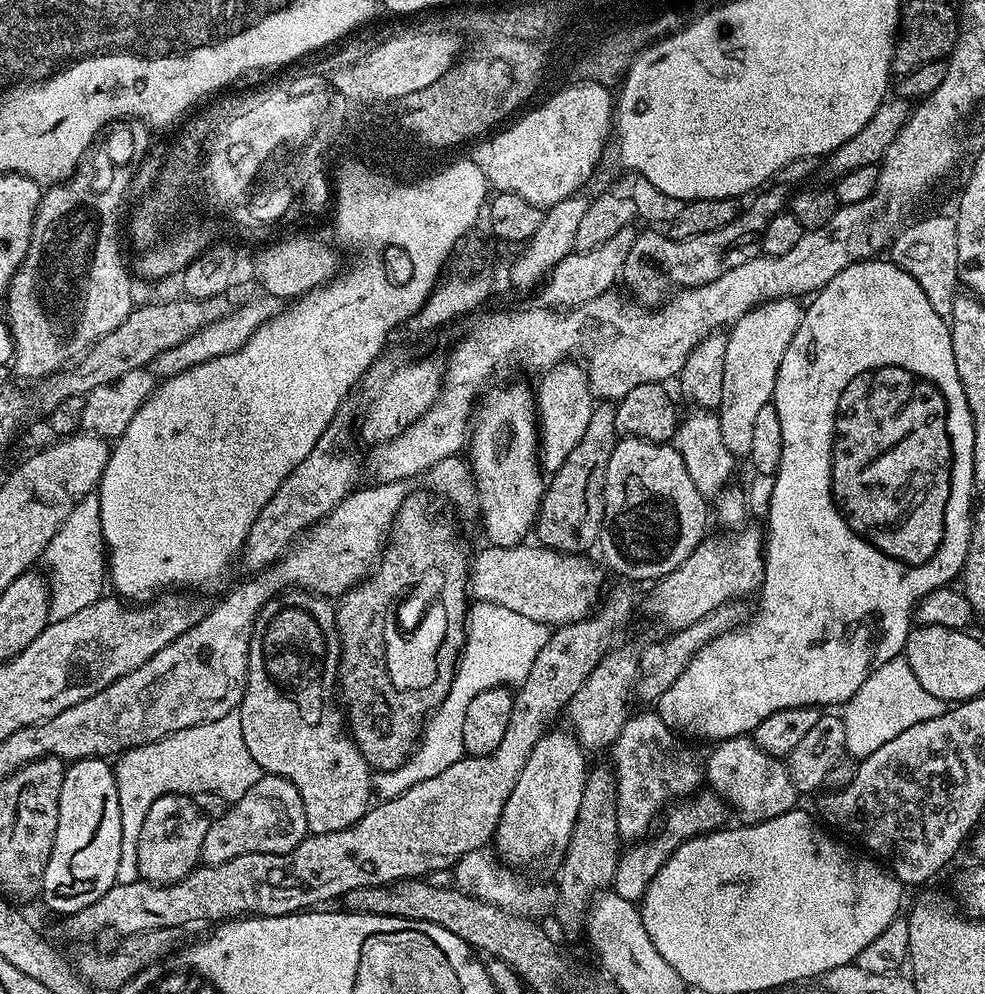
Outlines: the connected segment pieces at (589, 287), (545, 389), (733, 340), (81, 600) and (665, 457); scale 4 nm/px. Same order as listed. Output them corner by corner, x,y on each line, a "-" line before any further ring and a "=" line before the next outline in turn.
629,226
618,230
614,238
610,238
605,244
599,244
594,250
589,252
574,250
566,258
562,258
562,262
558,262
543,281
539,289
539,292
541,291
539,303
552,310
571,310
598,298
603,292
611,291
615,285
612,283
615,280
617,283
621,279
626,254
630,254
630,246
634,246
636,241
638,232
634,229
635,227
=
568,358
554,367
547,369
540,380
540,385
534,388
536,397
536,410
538,413
538,431
540,433
540,446
538,449
538,459
542,465
543,471
548,474
554,474
570,458
570,450
582,442
582,434
586,434
586,426
590,426
590,414
594,407
594,397
592,387
588,384
588,373
583,363
575,359
=
796,298
768,300
738,318
727,333
726,366
722,374
722,398
718,415
722,426
722,442
726,442
726,450
730,450
737,458
747,457
756,417
762,406
773,403
778,366
782,366
786,346
790,346
800,325
800,303
=
82,495
75,501
72,512
54,534
42,556
44,560
48,559
47,575
50,577
49,621
70,618
70,614
78,614
78,610
101,599
104,584
106,588
106,549
99,495
=
625,436
617,439
616,445
614,446
614,454
610,454
610,466
606,466
604,517
602,518
600,538
598,541
598,553
600,552
601,556
599,559
609,573
617,572
618,575
625,576
628,580
648,580
647,582
661,580
666,574
670,574
674,569
680,568
682,562
686,562
686,558
690,558
692,551
700,545
701,540
705,539
707,532
704,531
708,528
708,516
710,520
709,501
698,490
698,486
694,486
694,481
690,478
690,470
686,470
686,462
682,460
682,454
676,447
671,443
659,444
658,442
643,440
637,436

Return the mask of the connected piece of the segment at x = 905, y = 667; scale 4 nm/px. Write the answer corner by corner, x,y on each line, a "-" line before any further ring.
902,658
890,660
878,666
862,682
862,686
852,695
842,708
842,719
846,726
847,755
863,758
874,754
878,746
886,746
890,738
898,738
902,730
922,724
924,721
942,715
946,711
945,701
934,698
927,690
922,690
922,682
914,678
914,670

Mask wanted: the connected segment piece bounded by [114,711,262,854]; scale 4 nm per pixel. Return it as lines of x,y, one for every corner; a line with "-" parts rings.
239,711
226,714
226,718
218,718
214,722
178,730
153,744
129,748
115,761
114,771
118,810
122,816
122,846
128,854
135,853
146,810
150,810
160,796
213,792
228,800
224,802
235,802
262,775
258,762
254,762
254,758
250,758
250,750
246,750

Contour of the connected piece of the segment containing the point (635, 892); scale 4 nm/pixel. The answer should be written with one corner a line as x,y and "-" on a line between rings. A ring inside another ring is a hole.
697,790
691,796
673,803
663,813
662,823
655,834
633,843
628,853
621,855
616,861
616,879
614,890
622,898
633,902
640,902
644,899
644,892
650,886
654,874
662,870
662,866
670,858
673,850
679,844
693,840
696,836
702,836
706,832
714,832
723,829
729,823
730,809
721,796
711,790
-
664,820
664,825
663,824
-
657,835
657,836
656,836

